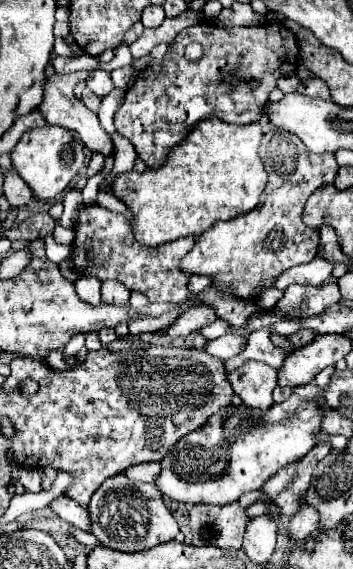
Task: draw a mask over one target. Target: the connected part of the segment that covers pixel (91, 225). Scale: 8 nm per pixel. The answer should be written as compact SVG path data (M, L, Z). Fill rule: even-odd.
M86 204L74 224L74 240L70 262L80 276L94 276L98 280L118 280L130 292L142 292L150 302L176 306L188 296L190 274L180 268L180 260L194 246L196 238L180 238L160 248L146 248L132 236L130 222L124 214L112 212L100 204Z

